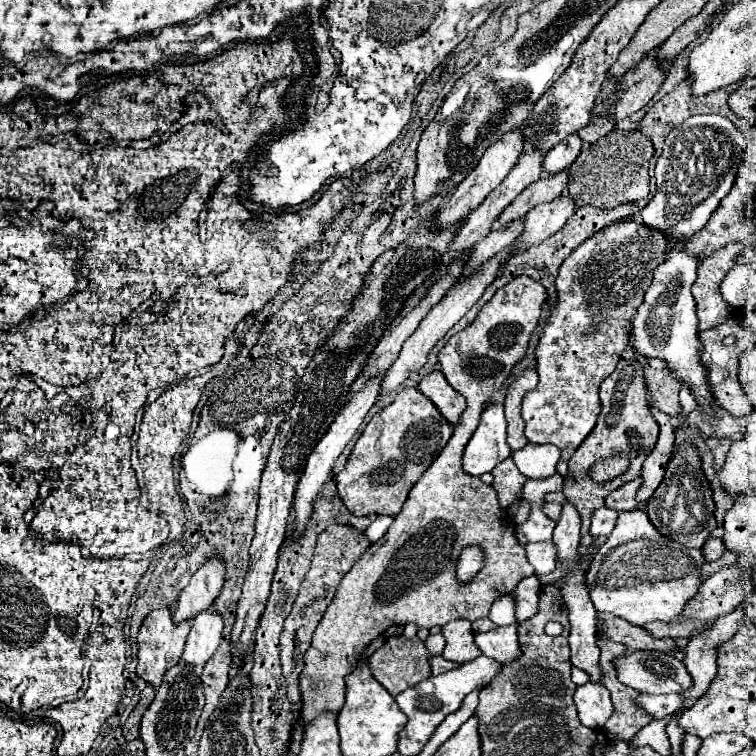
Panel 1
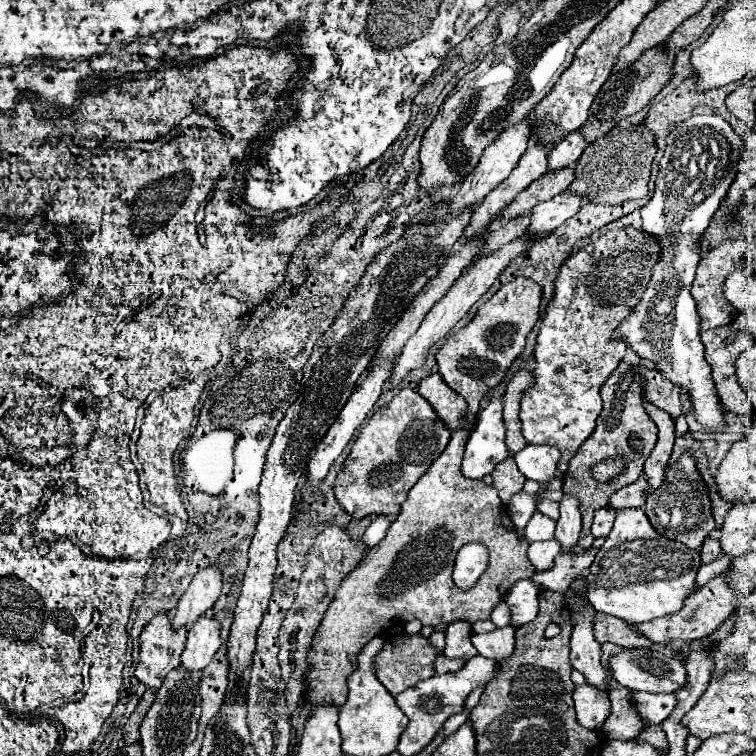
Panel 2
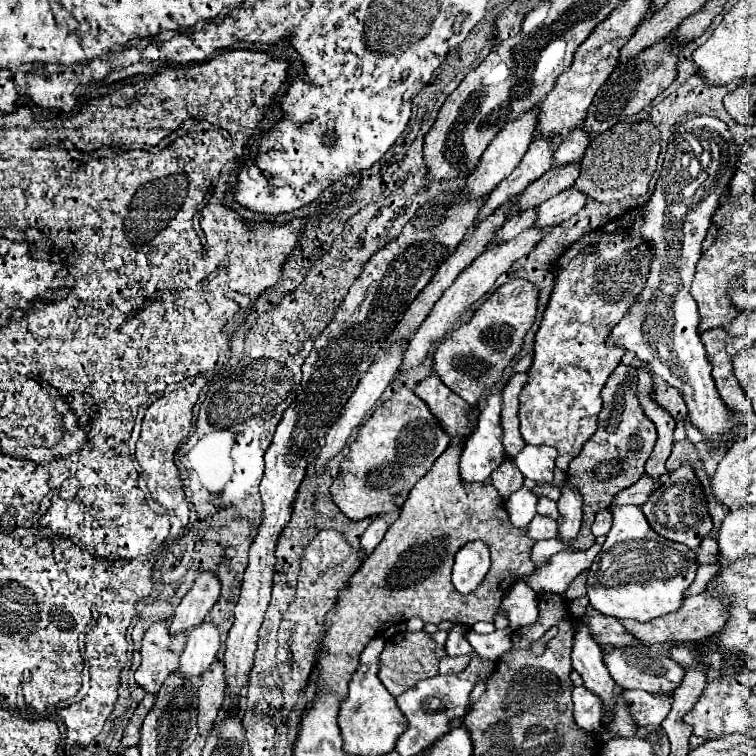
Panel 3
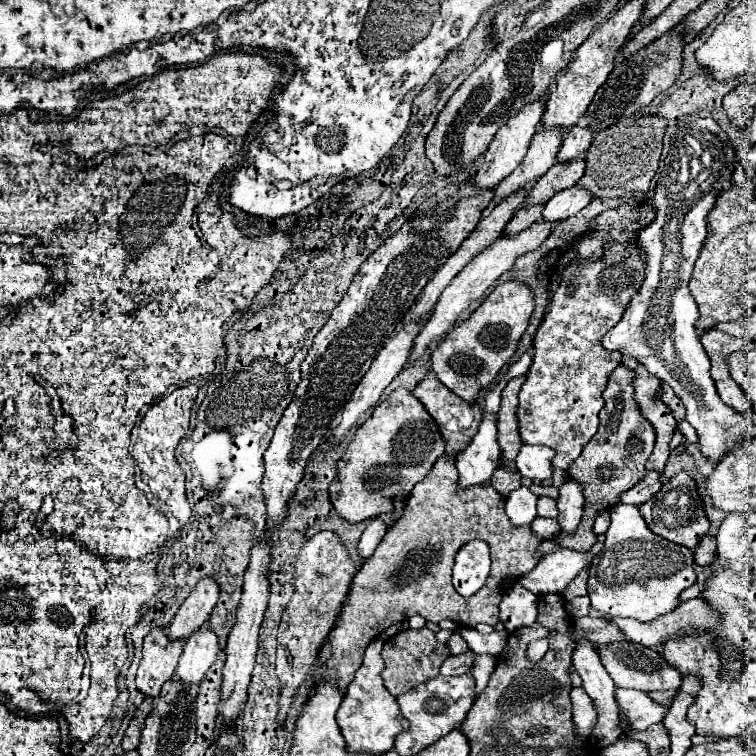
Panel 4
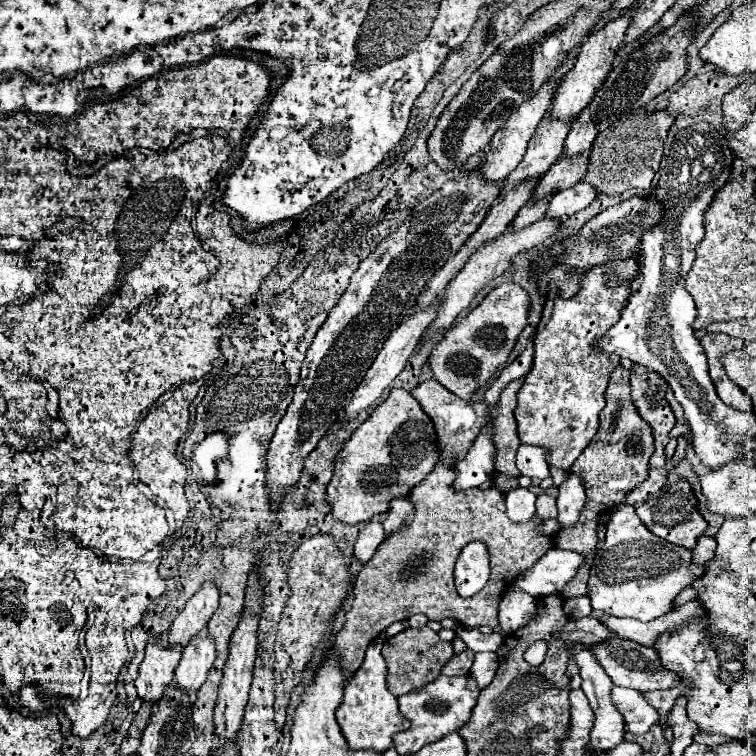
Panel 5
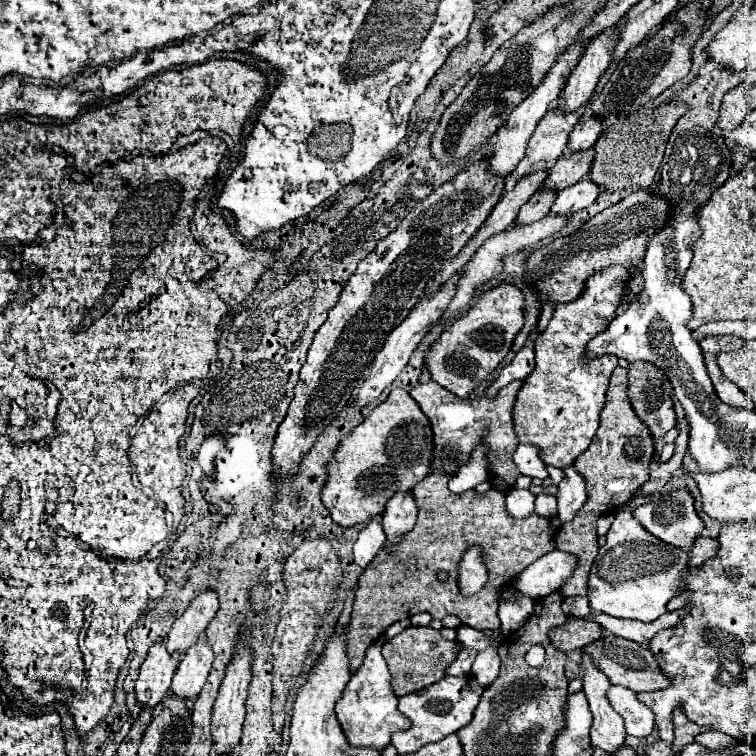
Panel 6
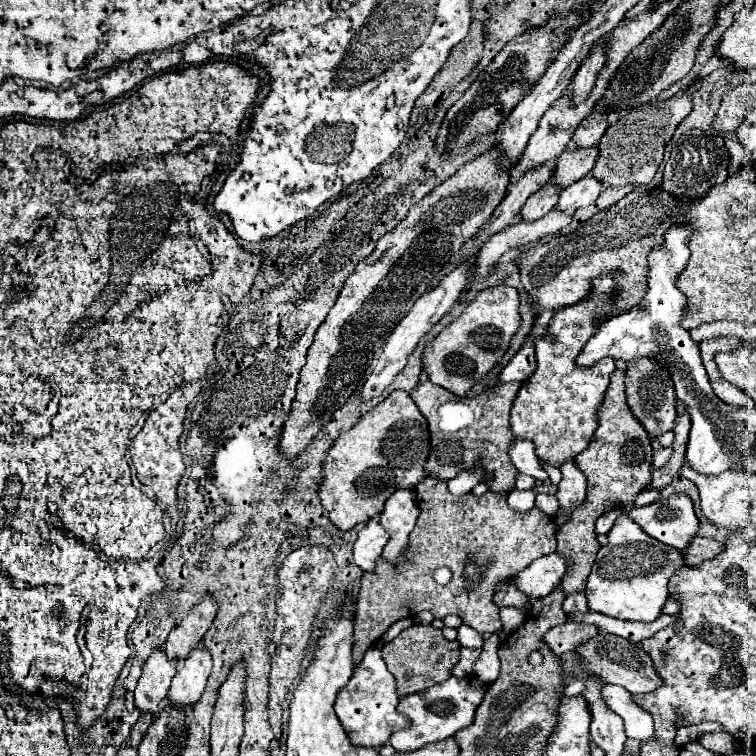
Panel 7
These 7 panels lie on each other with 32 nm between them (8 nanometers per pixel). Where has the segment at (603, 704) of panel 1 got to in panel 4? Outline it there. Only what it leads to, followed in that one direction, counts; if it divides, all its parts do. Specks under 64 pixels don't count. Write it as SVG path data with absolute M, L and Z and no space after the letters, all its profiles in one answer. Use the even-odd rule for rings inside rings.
M572 688L572 720L576 724L576 732L584 738L590 736L596 726L596 710L592 708L592 698L584 692L584 688Z

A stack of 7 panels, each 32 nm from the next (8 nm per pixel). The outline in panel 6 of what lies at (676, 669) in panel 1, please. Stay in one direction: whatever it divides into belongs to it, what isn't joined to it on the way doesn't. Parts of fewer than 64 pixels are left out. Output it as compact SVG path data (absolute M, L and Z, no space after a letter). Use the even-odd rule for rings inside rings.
M606 634L604 638L596 640L596 644L588 644L584 648L584 652L588 652L592 656L592 660L596 660L596 666L610 678L612 684L620 684L634 692L662 690L672 684L668 680L668 676L664 676L664 672L660 672L660 666L656 666L656 658L652 656L652 650L648 650L646 646L640 646L636 642Z

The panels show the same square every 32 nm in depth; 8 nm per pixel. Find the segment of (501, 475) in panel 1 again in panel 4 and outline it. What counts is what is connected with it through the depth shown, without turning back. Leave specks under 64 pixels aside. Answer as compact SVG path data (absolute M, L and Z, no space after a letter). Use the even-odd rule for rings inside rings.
M500 466L500 468L492 474L490 484L492 484L502 496L508 496L512 490L518 490L518 488L522 486L522 476L520 476L520 472L510 470L508 466Z

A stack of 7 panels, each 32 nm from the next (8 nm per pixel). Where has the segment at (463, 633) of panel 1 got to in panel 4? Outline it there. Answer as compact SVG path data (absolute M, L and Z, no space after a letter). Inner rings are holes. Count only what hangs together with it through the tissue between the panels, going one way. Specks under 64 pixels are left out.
M456 628L456 630L452 632L452 636L450 636L450 640L448 640L448 650L450 650L452 656L456 656L456 654L464 654L464 652L470 652L466 640L460 636L460 628Z

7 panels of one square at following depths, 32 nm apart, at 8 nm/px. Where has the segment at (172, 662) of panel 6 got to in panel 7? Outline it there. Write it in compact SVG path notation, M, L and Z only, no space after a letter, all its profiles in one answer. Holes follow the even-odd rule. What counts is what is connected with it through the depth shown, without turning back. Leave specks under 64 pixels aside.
M164 646L152 650L150 658L142 666L142 674L134 690L136 708L142 712L158 712L158 704L166 698L176 674L176 664L178 660L168 660L168 656L164 656Z

